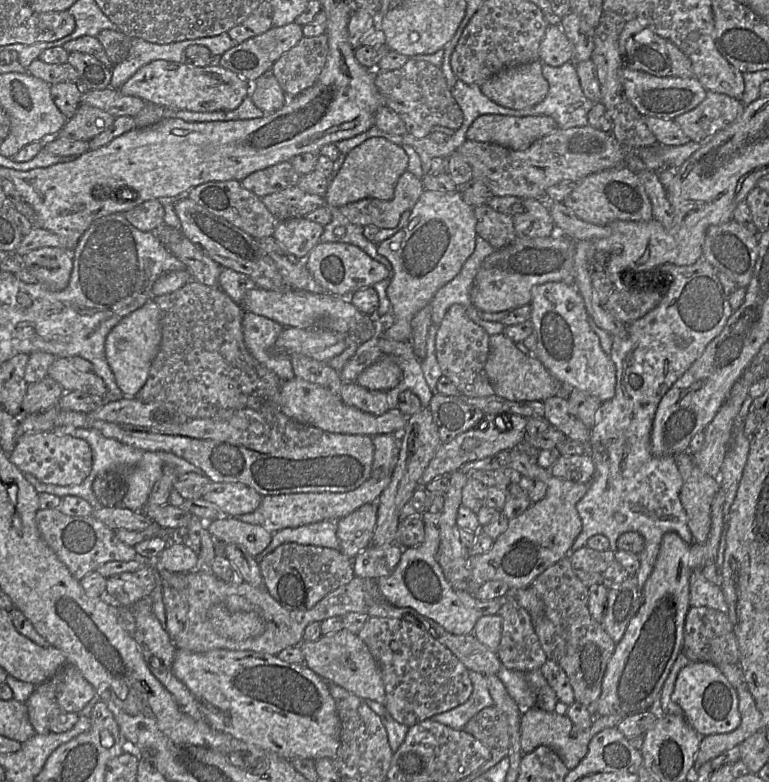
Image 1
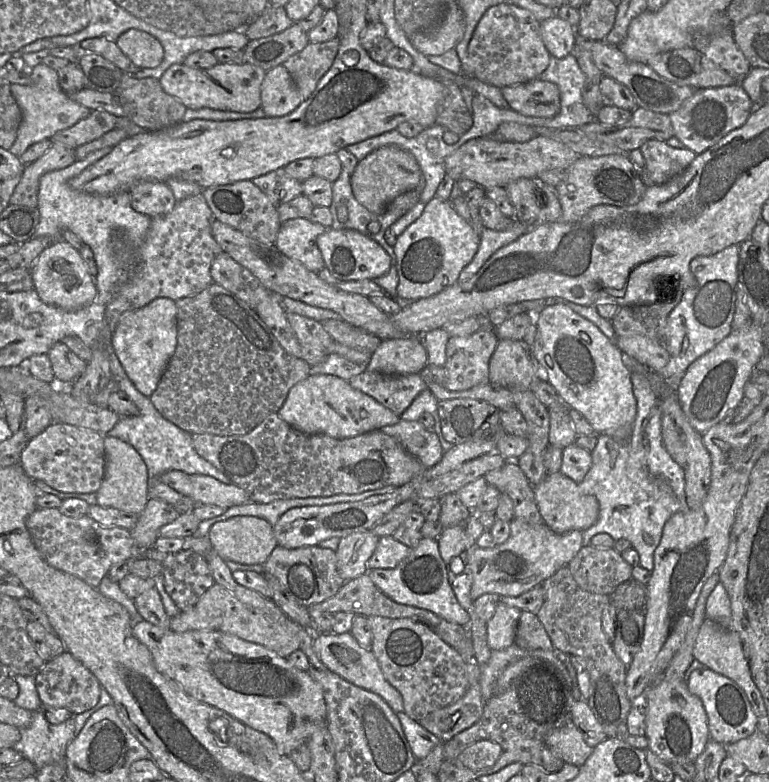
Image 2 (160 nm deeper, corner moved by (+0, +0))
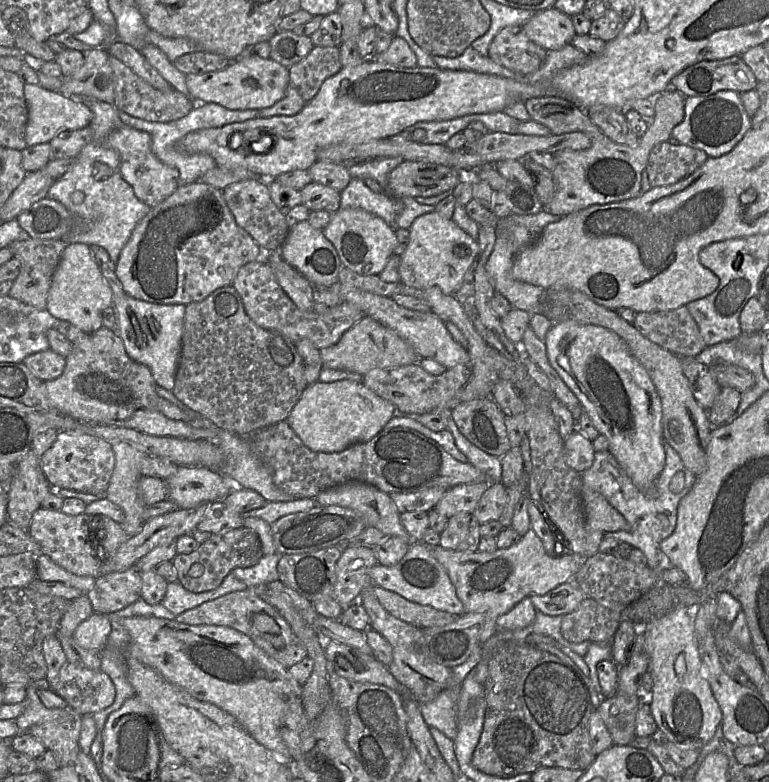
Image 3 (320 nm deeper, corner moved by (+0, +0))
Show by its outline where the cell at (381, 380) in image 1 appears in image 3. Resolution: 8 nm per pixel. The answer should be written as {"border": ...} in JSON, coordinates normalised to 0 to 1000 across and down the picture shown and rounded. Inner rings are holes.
{"border":[[[566,269],[540,279],[532,297],[529,317],[520,327],[520,361],[544,370],[568,366],[577,376],[590,376],[623,322],[620,308],[589,280],[579,279]],[[598,315],[606,317],[605,327],[596,325]]]}

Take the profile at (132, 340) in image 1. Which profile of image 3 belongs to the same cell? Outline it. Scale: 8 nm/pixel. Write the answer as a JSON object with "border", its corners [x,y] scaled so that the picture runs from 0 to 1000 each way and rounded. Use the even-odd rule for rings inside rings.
{"border":[[[125,312],[117,313],[117,321],[127,340],[135,338],[138,341],[138,361],[147,372],[147,391],[152,402],[152,426],[160,435],[165,453],[196,473],[205,495],[224,500],[235,457],[242,391],[199,389],[170,380],[161,372],[150,348],[151,336],[144,334],[140,322]]]}

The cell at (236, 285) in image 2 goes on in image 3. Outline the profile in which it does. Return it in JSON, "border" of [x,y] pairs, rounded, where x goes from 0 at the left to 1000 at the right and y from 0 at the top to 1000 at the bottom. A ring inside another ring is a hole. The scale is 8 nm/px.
{"border":[[[341,332],[316,339],[300,366],[315,381],[321,403],[336,417],[369,428],[381,440],[399,434],[415,448],[437,440],[451,422],[476,405],[467,393],[449,385],[419,402],[390,396],[362,363],[351,340]]]}

